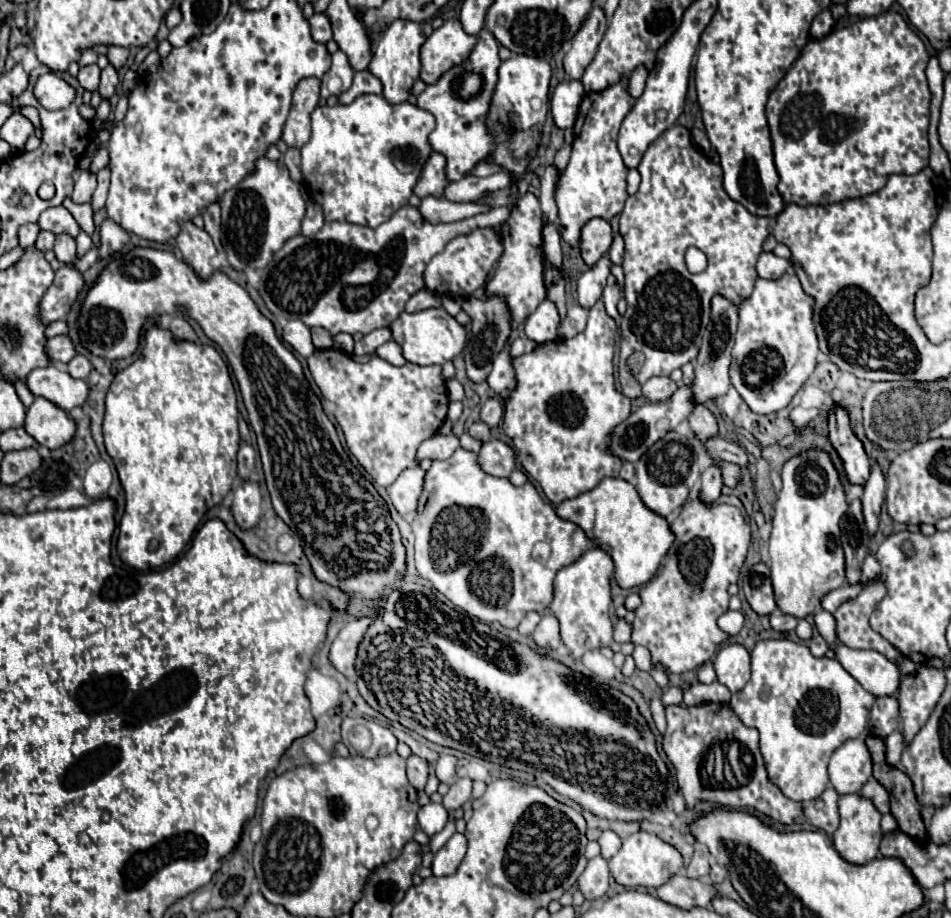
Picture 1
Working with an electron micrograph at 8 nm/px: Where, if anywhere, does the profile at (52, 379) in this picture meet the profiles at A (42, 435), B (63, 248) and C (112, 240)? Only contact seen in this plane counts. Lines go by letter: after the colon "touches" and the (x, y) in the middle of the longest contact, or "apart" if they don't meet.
A: touches (53, 402)
B: apart
C: apart

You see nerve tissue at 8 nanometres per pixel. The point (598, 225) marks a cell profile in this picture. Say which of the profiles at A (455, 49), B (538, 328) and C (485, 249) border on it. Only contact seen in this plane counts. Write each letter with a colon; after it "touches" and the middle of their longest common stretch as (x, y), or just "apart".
A: apart
B: apart
C: apart

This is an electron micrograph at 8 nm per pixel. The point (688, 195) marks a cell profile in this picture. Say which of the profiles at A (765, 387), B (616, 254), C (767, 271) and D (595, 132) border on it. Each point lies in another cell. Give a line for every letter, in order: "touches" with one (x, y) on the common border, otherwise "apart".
A: touches (751, 291)
B: touches (624, 248)
C: touches (756, 262)
D: touches (623, 205)

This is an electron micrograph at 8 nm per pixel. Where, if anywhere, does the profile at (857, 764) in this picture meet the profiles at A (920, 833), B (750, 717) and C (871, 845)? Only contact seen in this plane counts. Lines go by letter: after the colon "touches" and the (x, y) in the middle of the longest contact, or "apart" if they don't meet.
A: touches (869, 754)
B: touches (833, 752)
C: touches (849, 794)

